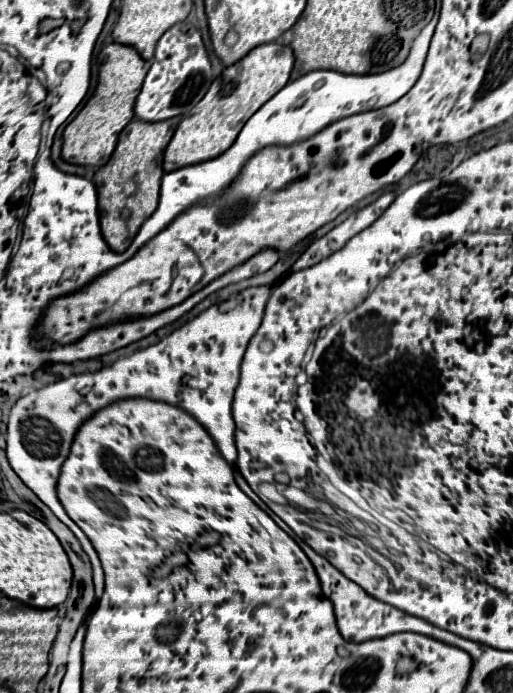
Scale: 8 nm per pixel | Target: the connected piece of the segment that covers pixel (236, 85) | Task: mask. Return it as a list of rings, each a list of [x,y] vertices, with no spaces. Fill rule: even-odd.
[[[268,42],[250,50],[240,62],[224,68],[220,78],[210,84],[204,98],[196,104],[196,110],[178,124],[170,146],[164,150],[164,172],[216,158],[228,150],[246,120],[288,82],[292,64],[294,54],[290,46]]]

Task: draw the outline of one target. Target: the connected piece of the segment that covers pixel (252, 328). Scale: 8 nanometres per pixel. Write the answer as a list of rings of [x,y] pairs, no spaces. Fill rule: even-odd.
[[[252,286],[242,290],[240,296],[242,302],[230,312],[222,314],[218,312],[218,306],[210,306],[208,310],[200,312],[194,320],[176,328],[170,336],[162,338],[160,342],[136,350],[130,356],[118,358],[116,362],[100,368],[98,372],[74,374],[70,378],[56,380],[40,390],[32,390],[26,396],[18,398],[10,410],[8,438],[6,438],[8,462],[14,468],[14,472],[22,478],[22,482],[80,540],[94,568],[96,596],[102,596],[104,590],[104,570],[100,566],[98,554],[92,548],[86,534],[70,520],[70,516],[66,514],[66,510],[62,508],[56,496],[60,466],[68,458],[68,448],[80,424],[92,418],[98,410],[110,406],[112,402],[140,396],[156,402],[166,402],[188,412],[212,436],[222,458],[226,462],[236,462],[232,396],[240,378],[240,362],[246,352],[246,346],[262,322],[264,306],[270,296],[270,286],[256,286],[256,288]],[[184,376],[190,378],[182,384]]]

